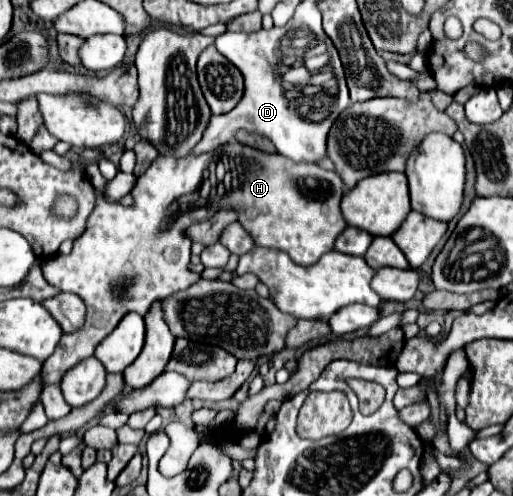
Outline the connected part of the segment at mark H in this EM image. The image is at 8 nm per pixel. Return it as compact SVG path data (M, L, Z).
M231 142L231 144L227 144L227 148L217 148L215 152L207 152L207 154L203 154L203 156L187 156L187 158L177 158L177 160L173 160L171 156L167 156L167 158L159 156L157 160L153 160L153 164L147 168L147 172L139 176L139 180L137 180L135 188L131 190L131 196L133 196L133 204L131 204L131 206L123 206L123 204L109 204L109 202L105 202L105 198L103 198L103 196L97 196L99 204L95 206L93 214L91 214L91 216L89 216L89 220L87 220L89 228L87 228L87 230L85 230L85 232L83 232L83 234L75 240L71 254L69 254L69 256L55 256L55 258L51 256L51 258L47 258L47 260L43 260L43 262L41 262L43 276L45 276L45 280L47 280L51 286L57 286L61 292L73 292L73 294L77 294L77 296L85 302L85 306L87 306L87 320L85 320L83 328L81 328L79 332L65 334L65 336L59 340L57 352L53 352L53 354L51 354L51 358L47 358L47 360L43 362L43 370L41 370L41 386L59 384L59 382L61 382L61 378L63 378L63 374L65 374L69 368L73 368L75 364L79 364L79 362L81 362L81 360L85 360L85 358L91 358L91 356L93 356L93 352L95 352L95 348L97 348L97 344L99 344L99 342L101 342L101 340L103 340L103 338L105 338L105 336L107 336L107 334L109 334L109 332L111 332L111 330L119 324L119 320L121 320L125 314L129 314L129 312L137 312L137 314L145 316L145 314L151 310L153 302L163 300L163 298L167 298L167 296L171 296L171 294L175 294L175 292L179 292L179 290L183 290L183 288L189 288L189 284L191 284L191 282L195 282L195 280L199 280L199 278L201 278L201 274L197 274L197 272L191 272L191 270L189 270L191 240L189 240L189 236L187 236L187 228L189 228L191 224L197 224L197 222L209 220L209 218L215 214L215 208L233 206L233 208L239 212L239 222L247 228L247 232L253 236L253 240L255 240L255 244L257 244L257 246L283 250L283 252L287 252L287 254L291 256L291 260L293 260L295 264L299 264L299 266L311 266L311 264L315 264L315 262L317 262L323 254L327 254L327 252L331 252L331 250L333 250L337 236L339 236L339 234L347 228L347 222L343 220L343 214L341 214L341 208L339 208L343 194L345 194L345 184L343 184L343 180L339 178L339 174L337 174L337 172L323 170L321 166L315 166L315 164L295 164L293 160L287 160L285 156L279 156L279 154L255 152L253 148L247 148L247 146L239 144L239 142Z

